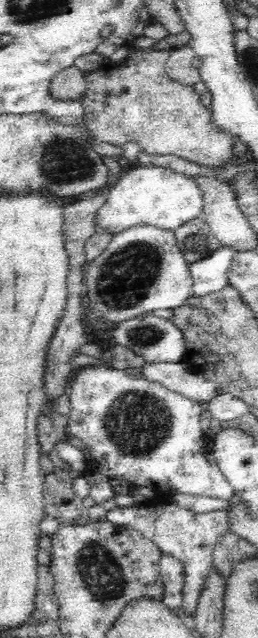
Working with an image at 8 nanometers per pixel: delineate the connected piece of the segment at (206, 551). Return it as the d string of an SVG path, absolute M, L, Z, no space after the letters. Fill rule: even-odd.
M154 502L128 506L128 508L115 507L107 512L106 519L112 524L122 525L140 531L144 536L153 540L162 553L168 553L182 561L186 569L186 582L182 594L182 610L186 616L195 618L198 597L204 582L213 565L213 548L216 541L228 530L227 511L210 511L194 513L178 508L171 502Z

